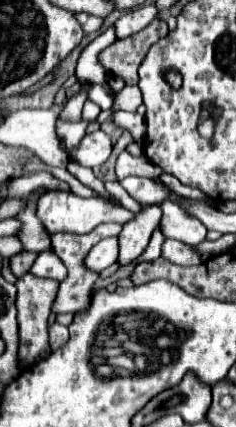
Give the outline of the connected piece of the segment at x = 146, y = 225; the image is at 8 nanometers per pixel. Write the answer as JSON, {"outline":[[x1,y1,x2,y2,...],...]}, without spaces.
{"outline":[[150,205,150,207,142,207,134,215,134,219,124,223,122,233,118,235,118,241,120,241,118,261,120,261,120,265,130,263,146,249,152,231,158,229,158,225,160,225,160,215,162,215,160,207]]}

